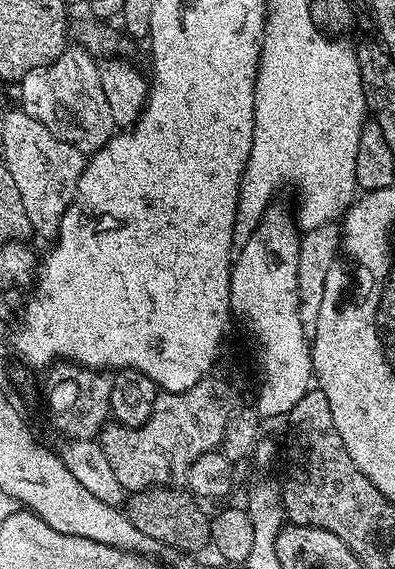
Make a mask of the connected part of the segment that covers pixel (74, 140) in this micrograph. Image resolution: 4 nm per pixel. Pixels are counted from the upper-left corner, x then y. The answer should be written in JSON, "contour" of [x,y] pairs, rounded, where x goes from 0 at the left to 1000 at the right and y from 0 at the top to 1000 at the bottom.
{"contour":[[[182,81],[177,86],[159,90],[144,107],[134,107],[111,118],[84,121],[46,148],[48,174],[53,192],[73,199],[124,234],[134,234],[154,248],[185,255],[200,265],[213,269],[238,269],[258,262],[278,248],[284,237],[294,236],[296,225],[286,213],[286,199],[276,199],[276,178],[266,178],[266,156],[256,156],[256,135],[251,134],[251,111],[230,105],[228,97],[208,90],[205,84]]]}

